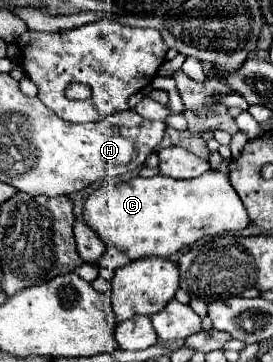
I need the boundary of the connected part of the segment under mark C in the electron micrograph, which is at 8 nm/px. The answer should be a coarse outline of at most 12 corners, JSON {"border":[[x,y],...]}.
{"border":[[222,171],[102,185],[82,217],[132,261],[240,231]]}

